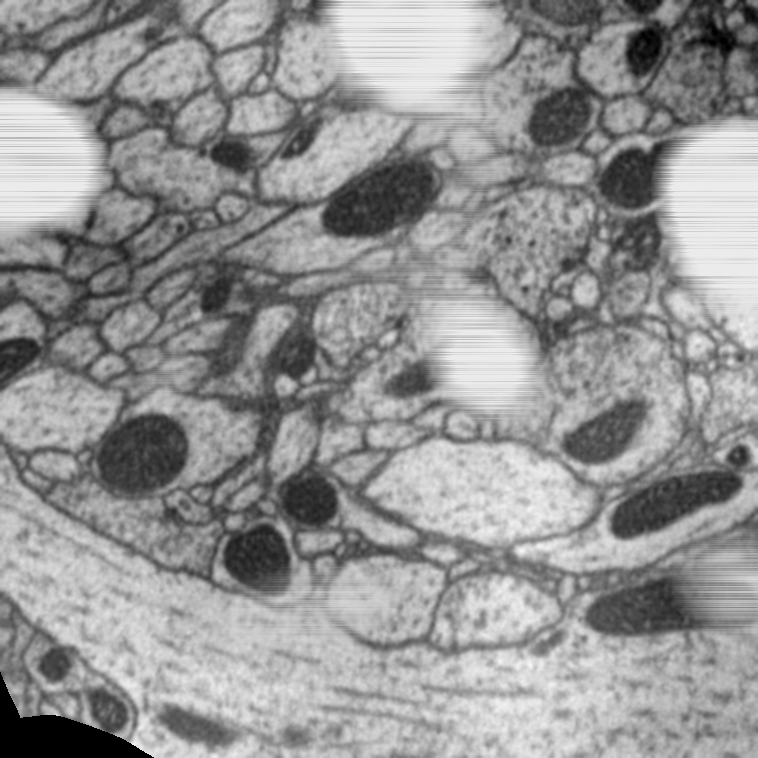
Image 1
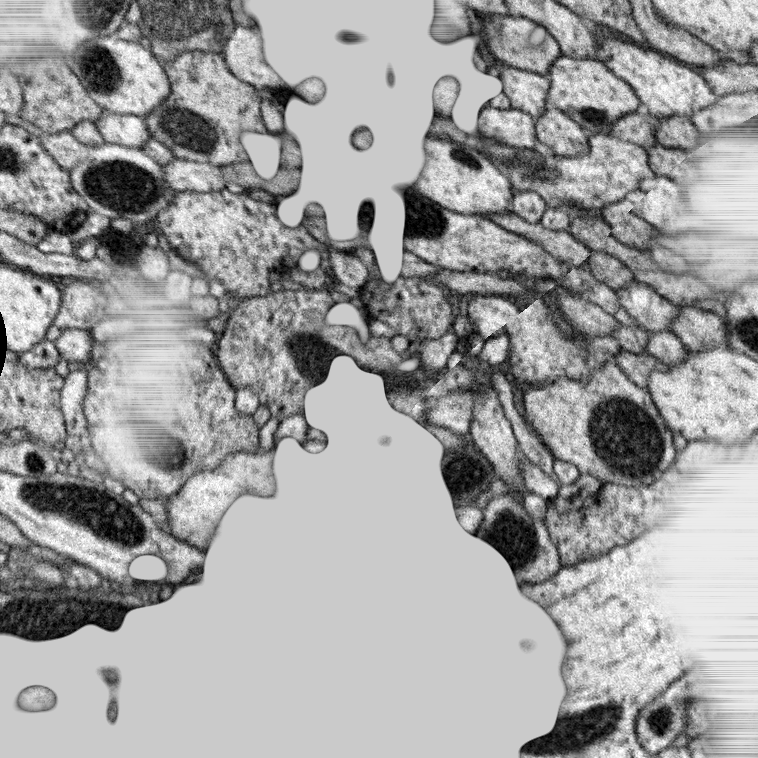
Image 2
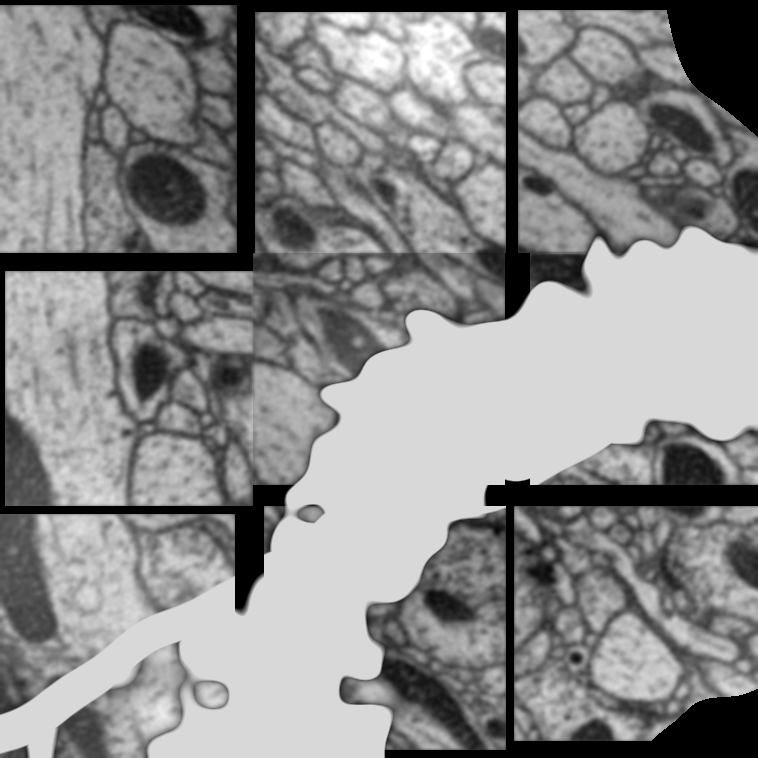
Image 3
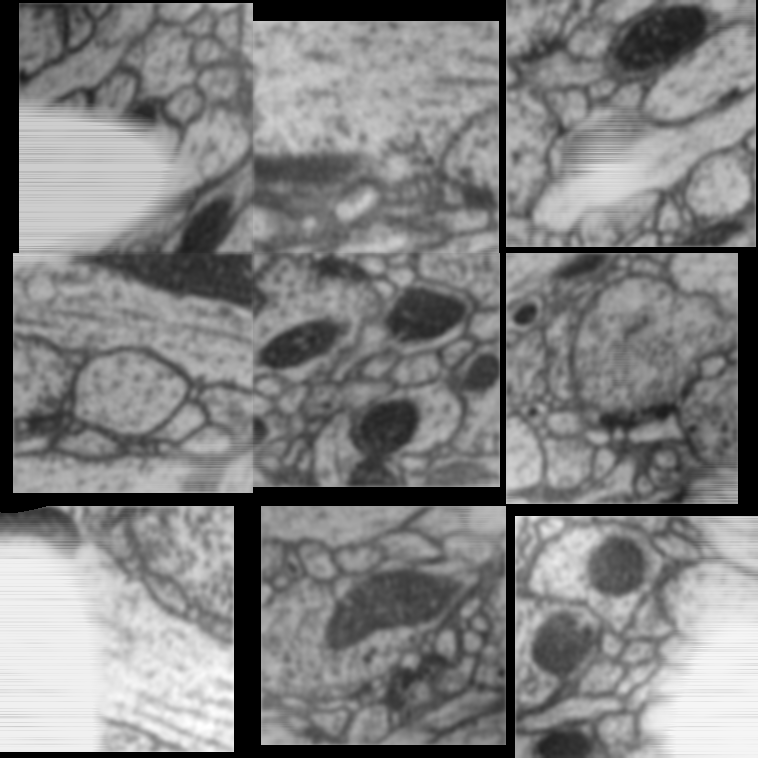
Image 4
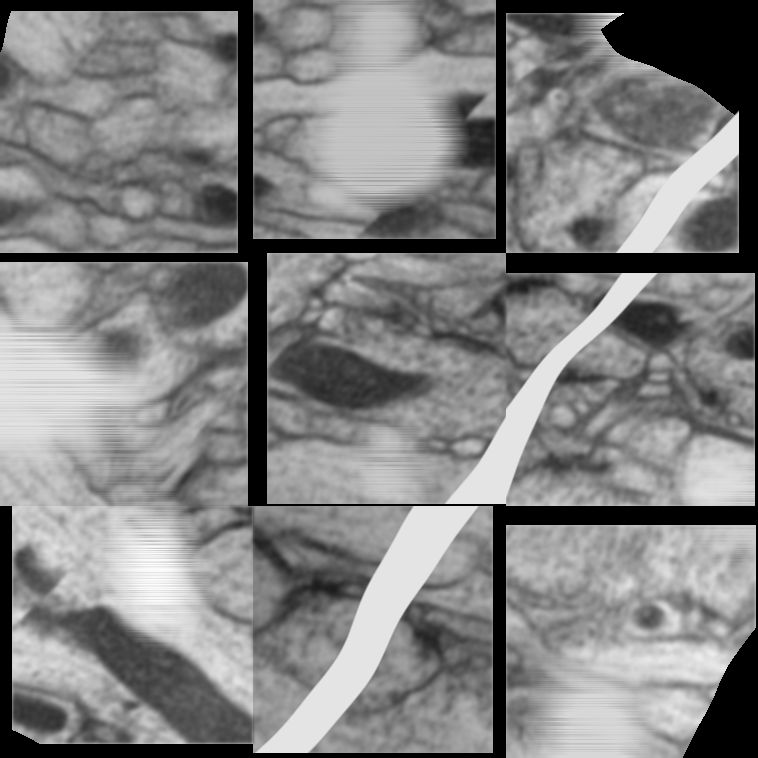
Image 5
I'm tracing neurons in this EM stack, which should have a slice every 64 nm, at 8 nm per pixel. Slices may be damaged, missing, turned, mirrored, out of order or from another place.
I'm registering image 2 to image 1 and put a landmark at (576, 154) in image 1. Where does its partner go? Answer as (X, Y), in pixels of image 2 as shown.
(168, 161)

